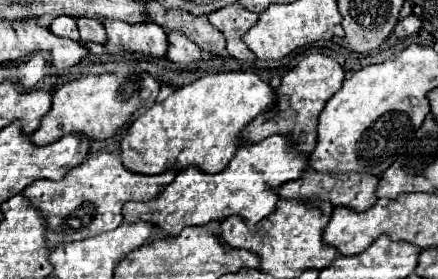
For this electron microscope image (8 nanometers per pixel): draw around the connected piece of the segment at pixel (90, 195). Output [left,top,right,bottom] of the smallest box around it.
[24,152,176,248]

